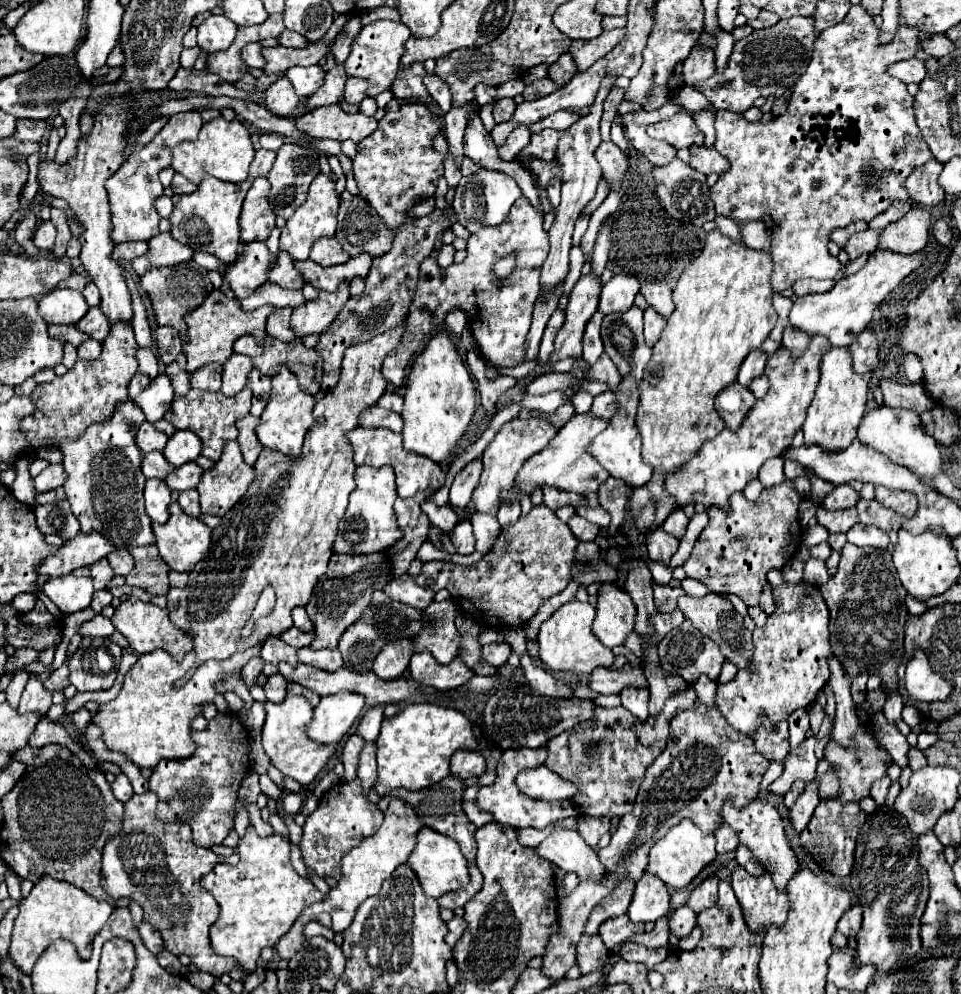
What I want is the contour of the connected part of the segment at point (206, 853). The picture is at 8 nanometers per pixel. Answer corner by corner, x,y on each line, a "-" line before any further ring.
153,791
133,795
125,803
123,831
105,845
103,879
101,885
109,897
125,897
143,909
143,921
151,923
163,937
165,949
173,955
187,955
191,963
221,977
235,967
231,957
221,957
213,951
209,941
209,927
219,917
217,901
201,889
201,877
221,861
211,849
193,845
191,829
187,825
159,823
155,817
157,797

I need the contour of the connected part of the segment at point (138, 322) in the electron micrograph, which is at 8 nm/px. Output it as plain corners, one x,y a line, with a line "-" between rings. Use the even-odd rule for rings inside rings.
123,271
123,273
125,273
125,279
127,279
127,285
129,285
131,297
133,297
133,311
135,311
133,331
135,331
137,345
139,345
139,347
145,347
145,349
151,349
151,345
153,345
153,335
151,335
149,321
147,321
147,313
145,313
145,305
143,305
143,295
139,293
135,279
133,279
127,271

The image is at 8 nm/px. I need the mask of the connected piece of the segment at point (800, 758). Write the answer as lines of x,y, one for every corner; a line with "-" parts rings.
825,717
825,721
823,721
821,731
819,731
817,737
805,739
797,749
791,749
791,751
789,751
789,755
787,755
785,761
783,761
783,773
781,773
781,777
775,779
775,781
767,787
769,793
783,797
783,795
789,791
789,787
791,787
791,783
793,783
795,779
811,781
811,779
817,775
817,757
815,757
813,749
815,749
815,743
827,733
827,729
829,729
829,719

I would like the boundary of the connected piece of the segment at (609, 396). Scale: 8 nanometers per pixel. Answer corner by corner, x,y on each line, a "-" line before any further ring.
605,391
595,397
595,401
589,409
589,415
599,417
599,419
609,419
609,417
613,417
613,411
617,411
617,401
613,397
613,391

